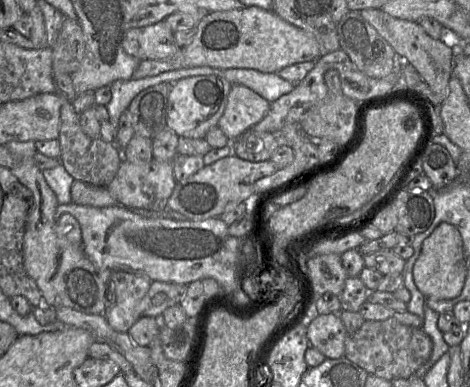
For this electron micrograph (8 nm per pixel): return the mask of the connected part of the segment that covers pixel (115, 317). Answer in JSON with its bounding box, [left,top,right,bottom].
[104,271,151,331]

